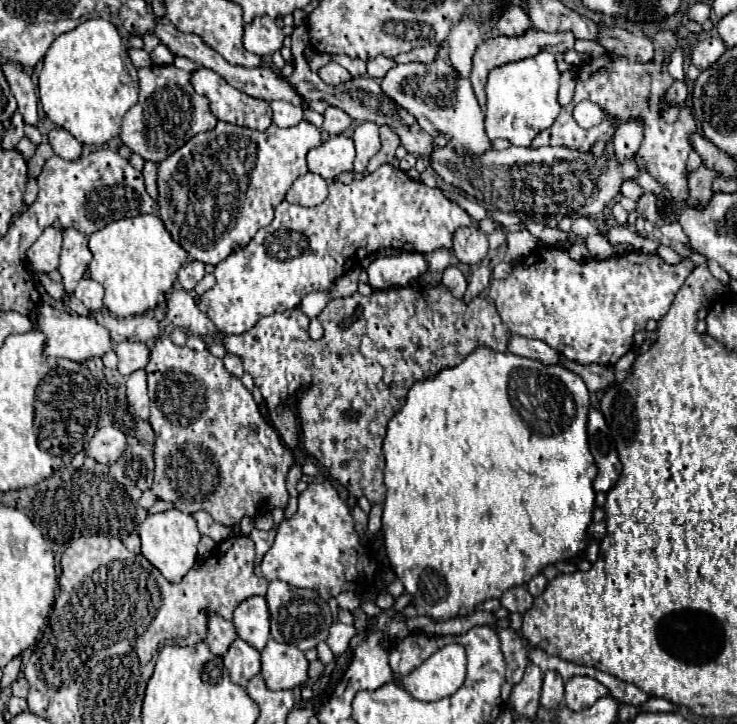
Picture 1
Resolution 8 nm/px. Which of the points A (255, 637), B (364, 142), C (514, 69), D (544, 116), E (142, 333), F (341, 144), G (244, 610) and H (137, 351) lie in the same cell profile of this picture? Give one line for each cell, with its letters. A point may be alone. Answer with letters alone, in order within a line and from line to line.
A G
B
C D
E
F
H

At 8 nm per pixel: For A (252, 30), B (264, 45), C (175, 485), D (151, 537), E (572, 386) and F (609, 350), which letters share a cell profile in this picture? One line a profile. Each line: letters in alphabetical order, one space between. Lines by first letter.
A B
C
D
E
F

